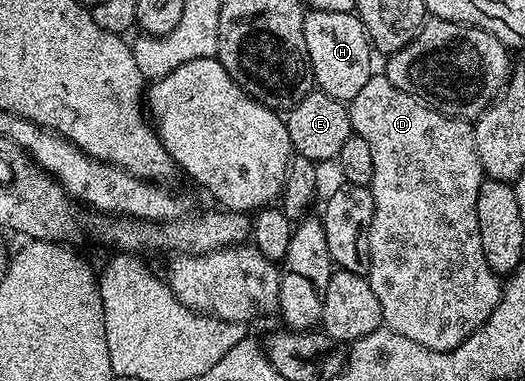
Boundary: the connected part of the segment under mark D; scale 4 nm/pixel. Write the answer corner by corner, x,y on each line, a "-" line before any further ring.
370,73
367,84
359,91
353,101
348,103
349,119
353,125
353,133
363,136
371,148
371,156
375,163
375,176
373,177
372,191
375,200
375,216
371,220
371,264
367,275
369,284
382,308
382,320
388,329
399,336
407,336
407,340
415,340
415,344
423,344
423,348
431,348
435,352
447,352
459,348
467,336
476,332
491,316
491,312
501,302
503,282
487,264
487,256
483,256
483,240
479,240
479,224
477,223
477,201
479,188
483,181
481,161
475,148
473,127
464,118
450,118
448,114
441,114
432,106
425,105
421,99
395,88
391,80
385,78
384,73

